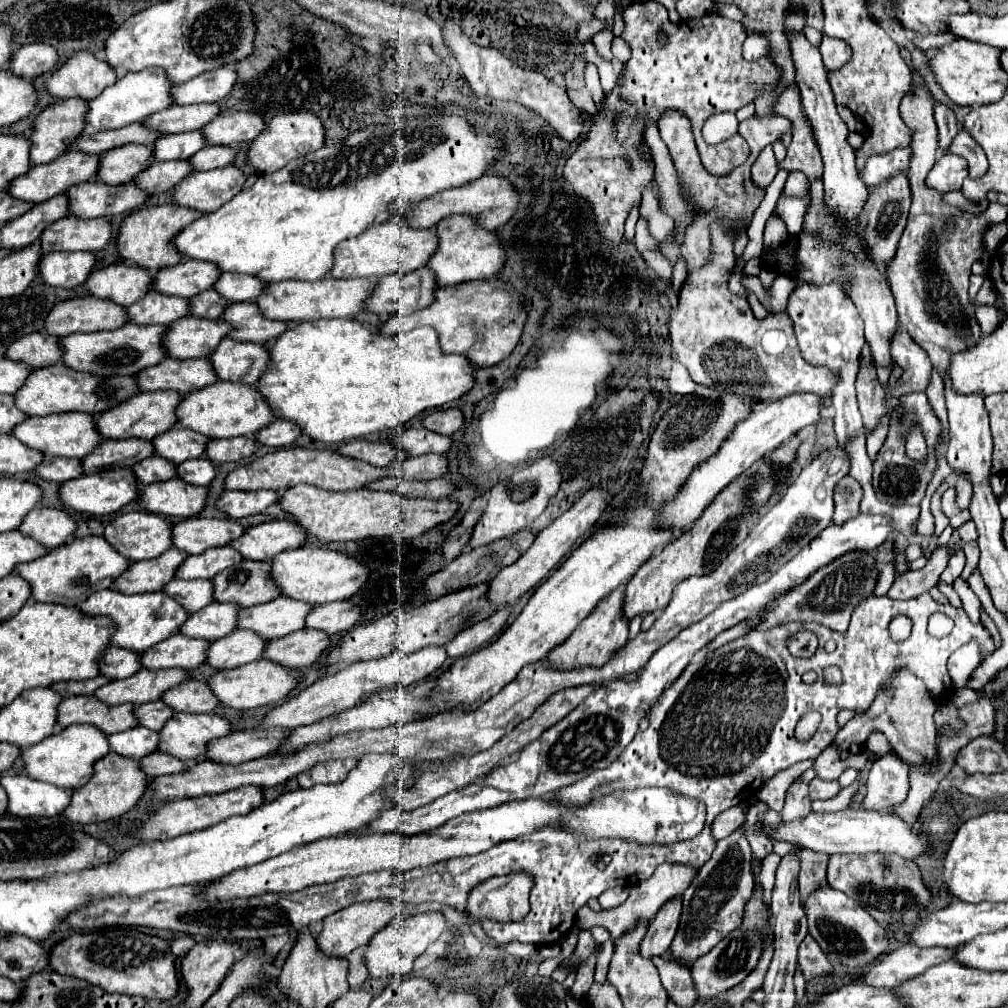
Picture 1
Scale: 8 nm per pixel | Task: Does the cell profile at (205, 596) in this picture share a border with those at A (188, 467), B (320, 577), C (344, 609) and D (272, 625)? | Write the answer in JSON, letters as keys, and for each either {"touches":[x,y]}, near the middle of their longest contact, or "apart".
{"A":"apart","B":"apart","C":"apart","D":"apart"}

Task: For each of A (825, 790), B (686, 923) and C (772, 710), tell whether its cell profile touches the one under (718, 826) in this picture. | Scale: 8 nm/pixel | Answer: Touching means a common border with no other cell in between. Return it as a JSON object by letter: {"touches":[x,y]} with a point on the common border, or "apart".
{"A":"apart","B":{"touches":[729,834]},"C":{"touches":[726,809]}}

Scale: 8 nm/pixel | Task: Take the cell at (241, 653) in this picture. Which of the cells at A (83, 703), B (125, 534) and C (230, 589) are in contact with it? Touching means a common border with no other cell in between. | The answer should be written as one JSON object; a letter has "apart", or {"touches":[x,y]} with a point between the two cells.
{"A":"apart","B":"apart","C":"apart"}

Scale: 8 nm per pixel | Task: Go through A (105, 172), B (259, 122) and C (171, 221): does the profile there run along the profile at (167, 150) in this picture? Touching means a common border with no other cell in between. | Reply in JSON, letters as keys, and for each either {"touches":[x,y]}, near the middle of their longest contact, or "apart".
{"A":{"touches":[152,152]},"B":{"touches":[204,137]},"C":"apart"}

